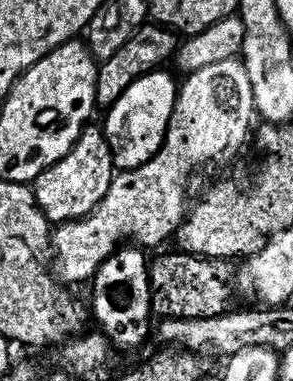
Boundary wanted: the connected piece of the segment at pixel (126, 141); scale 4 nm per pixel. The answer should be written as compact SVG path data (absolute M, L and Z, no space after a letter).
M160 69L134 82L121 95L120 101L115 102L106 112L107 119L105 125L103 124L103 132L109 141L118 172L140 168L163 148L179 88L178 82L175 83L165 72Z

